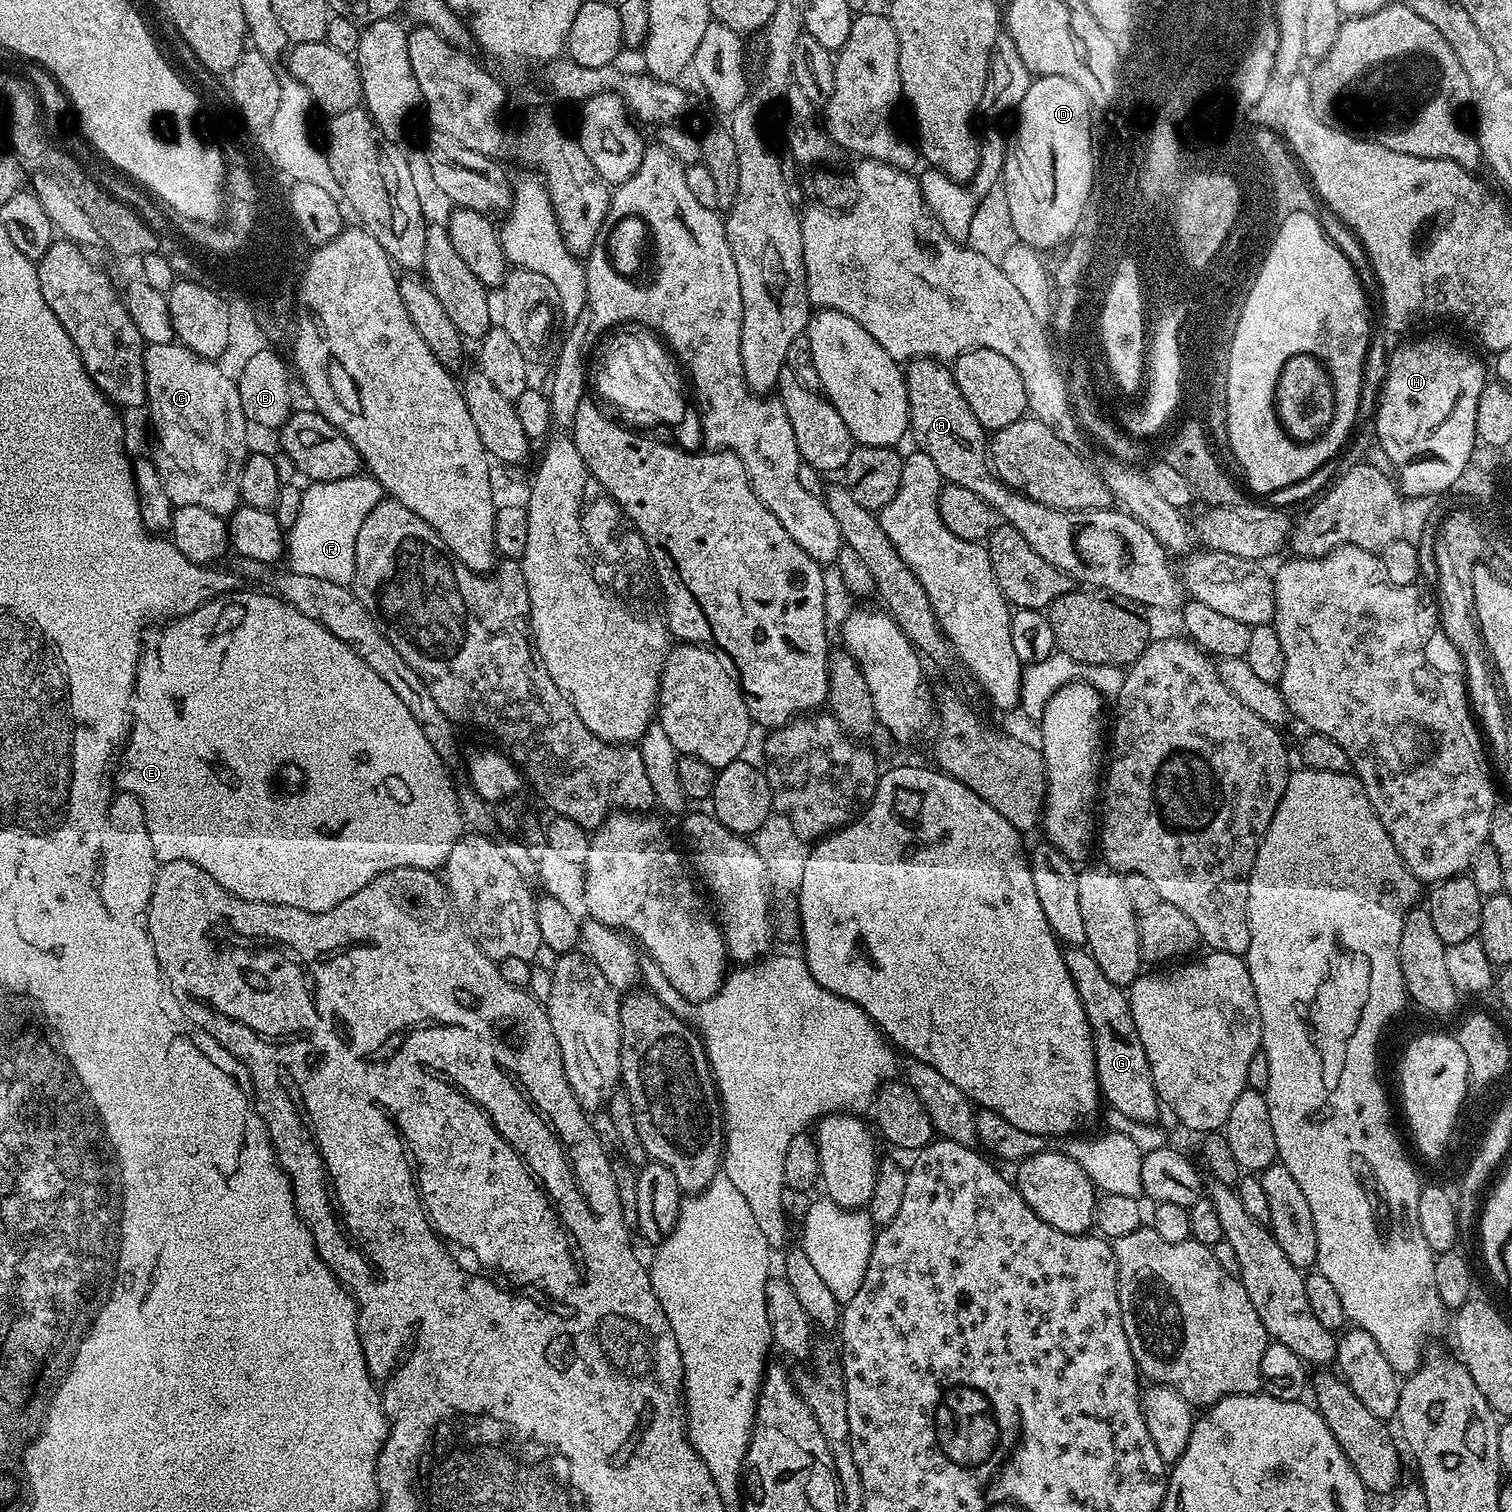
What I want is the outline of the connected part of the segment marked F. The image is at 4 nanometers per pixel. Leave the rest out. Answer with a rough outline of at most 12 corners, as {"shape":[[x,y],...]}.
{"shape":[[370,474],[309,483],[287,567],[347,585],[362,522],[386,493]]}

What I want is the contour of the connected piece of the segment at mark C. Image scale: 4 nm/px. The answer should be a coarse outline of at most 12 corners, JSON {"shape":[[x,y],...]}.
{"shape":[[180,342],[144,349],[154,461],[175,507],[242,504],[237,381]]}

